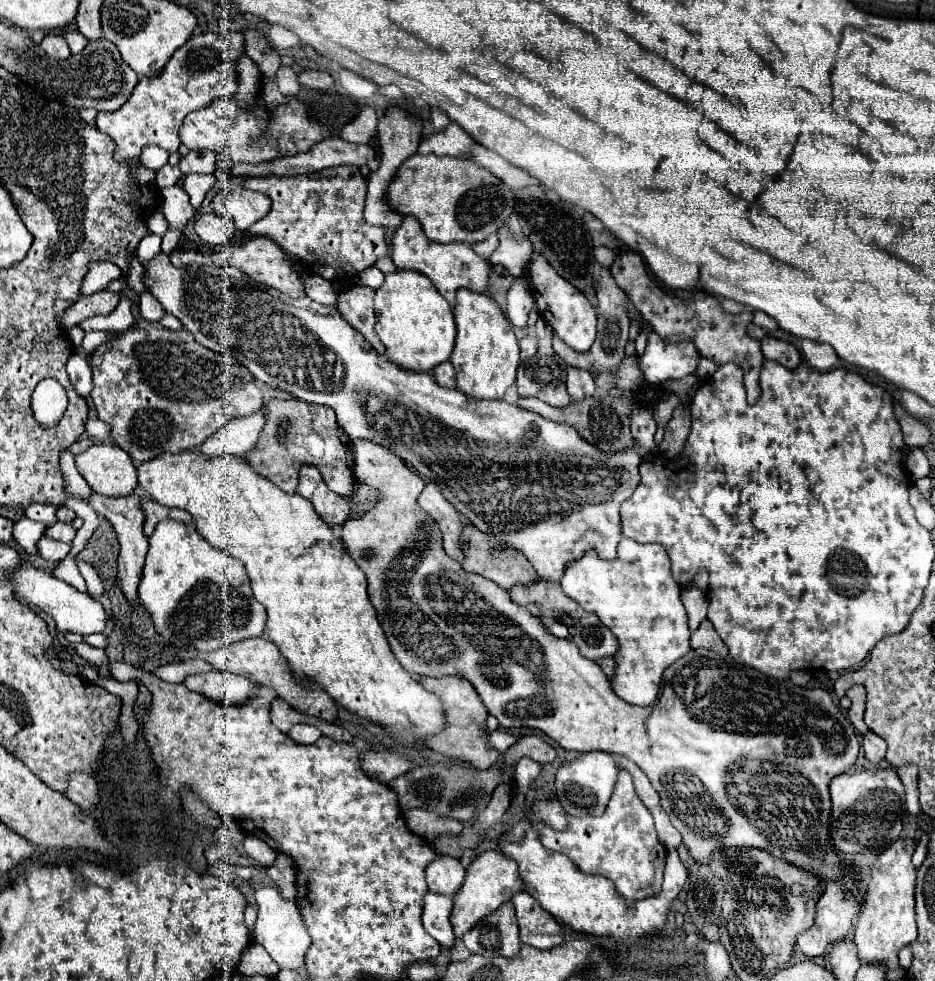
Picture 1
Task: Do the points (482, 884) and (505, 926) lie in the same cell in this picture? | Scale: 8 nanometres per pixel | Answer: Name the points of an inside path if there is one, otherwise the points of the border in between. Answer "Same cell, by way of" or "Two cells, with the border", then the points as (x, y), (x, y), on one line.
Two cells, with the border (462, 939), (473, 926), (483, 921), (490, 913), (496, 912), (505, 902), (511, 902)

